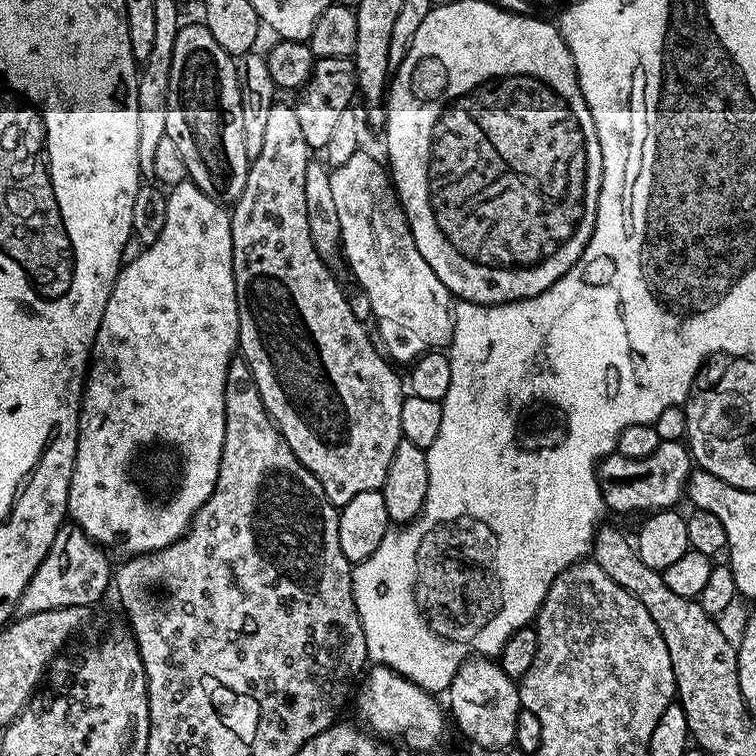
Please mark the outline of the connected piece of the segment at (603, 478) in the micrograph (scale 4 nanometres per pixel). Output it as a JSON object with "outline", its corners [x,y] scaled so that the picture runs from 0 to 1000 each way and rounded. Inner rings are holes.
{"outline":[[[874,582],[870,595],[854,606],[833,606],[811,601],[794,610],[788,631],[794,639],[794,652],[799,671],[810,677],[852,677],[861,680],[889,675],[894,665],[907,656],[910,630],[918,623],[918,610],[909,586],[898,582]]]}

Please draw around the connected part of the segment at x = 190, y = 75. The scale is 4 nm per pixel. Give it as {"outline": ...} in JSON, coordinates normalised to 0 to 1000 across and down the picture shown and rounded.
{"outline":[[[245,30],[230,50],[230,77],[225,82],[225,124],[220,146],[217,179],[235,193],[241,214],[246,214],[249,237],[278,262],[306,272],[323,254],[331,209],[325,204],[325,177],[320,161],[320,124],[317,123],[317,95],[313,81],[283,56],[283,45],[269,30]]]}

